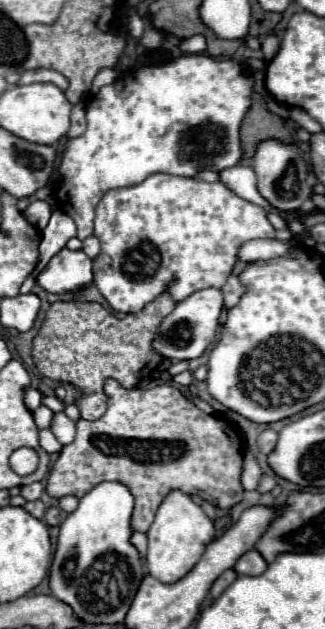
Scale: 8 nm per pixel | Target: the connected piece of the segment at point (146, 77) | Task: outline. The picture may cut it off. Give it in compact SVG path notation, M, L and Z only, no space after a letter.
M182 55L160 67L144 67L128 77L106 85L86 107L88 127L84 135L68 139L62 151L62 183L54 191L56 207L70 215L78 227L78 239L84 241L94 231L94 207L110 189L142 183L154 173L194 177L200 169L222 171L242 163L240 123L250 107L252 77L242 73L234 59L214 59L210 55Z

